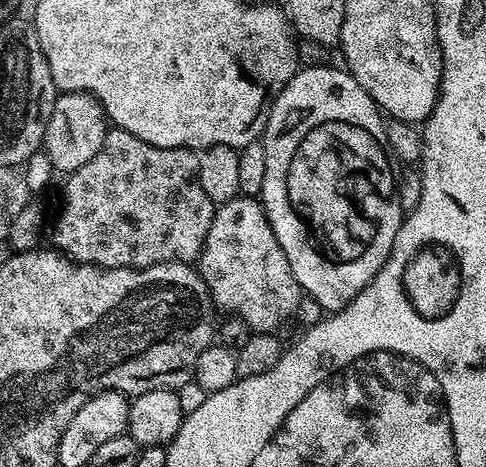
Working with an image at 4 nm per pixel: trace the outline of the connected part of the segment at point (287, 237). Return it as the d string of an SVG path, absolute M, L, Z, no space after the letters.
M333 65L298 69L273 101L263 135L267 176L263 176L259 195L295 280L302 291L319 300L327 312L336 312L351 304L351 300L371 284L387 256L391 256L403 217L399 178L393 175L395 162L384 131L382 111L348 69Z

